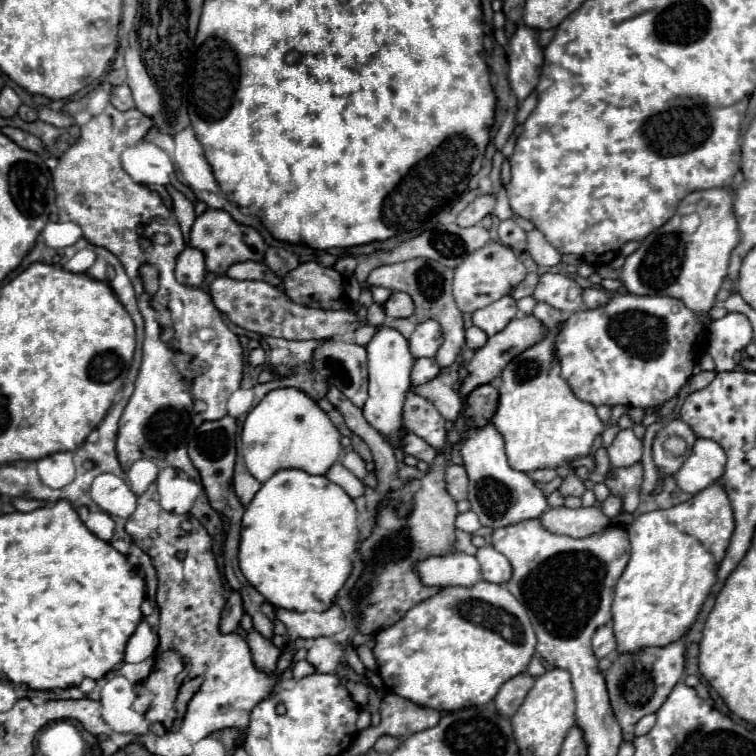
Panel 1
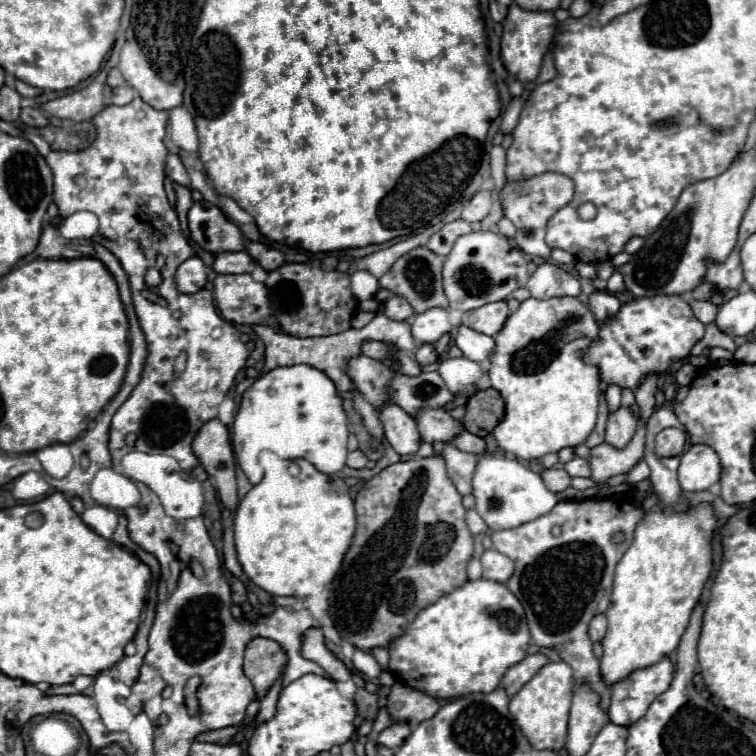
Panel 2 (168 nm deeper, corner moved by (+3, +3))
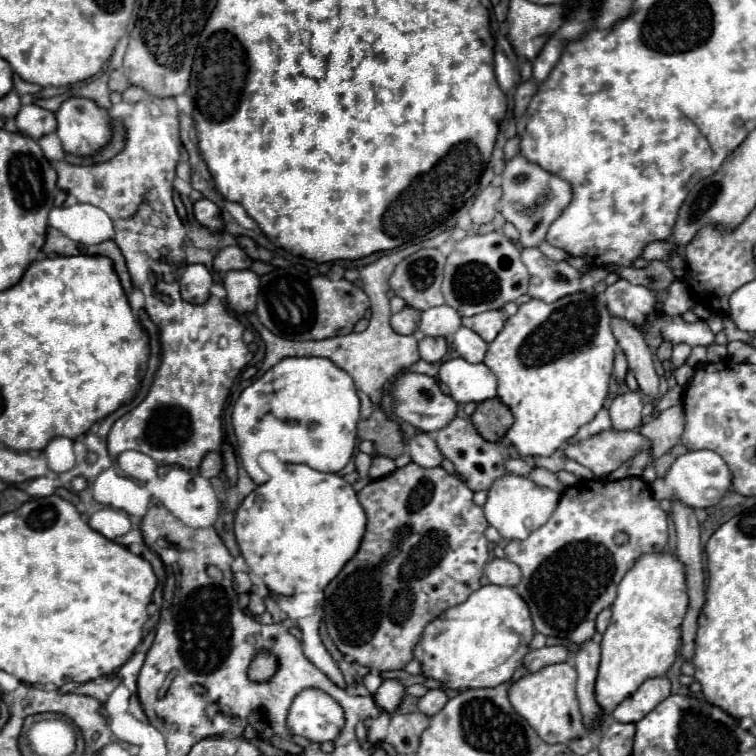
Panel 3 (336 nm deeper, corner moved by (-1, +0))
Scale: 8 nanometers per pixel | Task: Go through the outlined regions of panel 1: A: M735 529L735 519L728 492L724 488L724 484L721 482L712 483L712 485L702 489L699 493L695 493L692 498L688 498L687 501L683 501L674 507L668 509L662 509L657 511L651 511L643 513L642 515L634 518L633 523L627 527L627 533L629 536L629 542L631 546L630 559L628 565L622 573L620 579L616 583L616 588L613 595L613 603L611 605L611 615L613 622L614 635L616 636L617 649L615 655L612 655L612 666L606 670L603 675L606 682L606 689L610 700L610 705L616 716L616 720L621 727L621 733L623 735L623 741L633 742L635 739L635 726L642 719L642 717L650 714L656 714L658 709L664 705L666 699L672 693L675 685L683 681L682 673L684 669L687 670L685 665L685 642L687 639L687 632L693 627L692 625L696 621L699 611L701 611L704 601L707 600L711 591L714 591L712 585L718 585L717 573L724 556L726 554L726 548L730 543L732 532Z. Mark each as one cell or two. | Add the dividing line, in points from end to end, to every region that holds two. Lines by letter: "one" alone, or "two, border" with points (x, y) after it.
A: two, border (685, 634), (663, 646), (651, 645), (640, 648), (636, 652), (616, 653)

